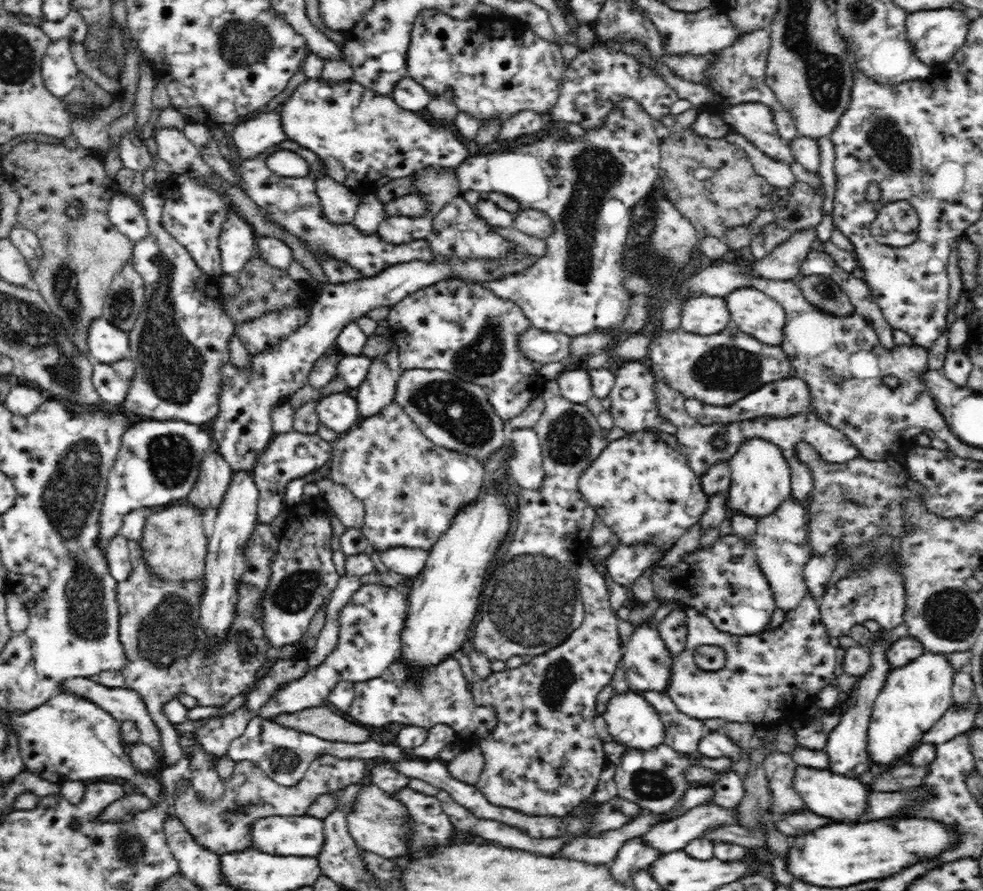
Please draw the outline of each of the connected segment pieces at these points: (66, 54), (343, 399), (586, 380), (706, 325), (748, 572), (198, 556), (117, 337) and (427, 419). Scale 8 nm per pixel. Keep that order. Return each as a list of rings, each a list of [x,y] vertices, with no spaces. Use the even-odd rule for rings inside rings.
[[[60,38],[58,42],[51,42],[42,58],[41,73],[44,84],[54,96],[66,97],[78,82],[78,69],[72,59],[71,40]]]
[[[347,391],[330,394],[313,405],[315,418],[338,434],[348,433],[360,422],[358,403]]]
[[[587,368],[564,371],[556,380],[560,388],[560,395],[569,402],[578,405],[586,405],[593,396],[593,385],[591,375]]]
[[[694,295],[681,302],[681,329],[694,334],[718,334],[731,326],[723,297]]]
[[[733,532],[720,536],[712,546],[706,546],[706,548],[698,546],[692,554],[688,554],[682,562],[678,562],[670,570],[661,568],[659,565],[652,568],[654,596],[660,604],[674,602],[682,610],[686,610],[688,606],[696,608],[711,618],[712,623],[721,631],[727,631],[731,635],[744,636],[761,633],[770,624],[772,613],[777,608],[769,582],[764,582],[764,575],[757,565],[756,557],[752,542],[742,540]]]
[[[178,502],[176,506],[168,506],[162,510],[153,510],[146,519],[139,540],[141,558],[149,566],[150,572],[160,577],[162,581],[196,580],[204,572],[208,546],[206,529],[200,512],[192,509],[186,502]]]
[[[103,316],[90,323],[86,342],[94,362],[111,365],[128,357],[127,332],[120,330]]]
[[[414,368],[399,374],[394,402],[435,446],[471,454],[482,461],[504,446],[505,422],[493,413],[488,394],[480,386],[442,370]]]

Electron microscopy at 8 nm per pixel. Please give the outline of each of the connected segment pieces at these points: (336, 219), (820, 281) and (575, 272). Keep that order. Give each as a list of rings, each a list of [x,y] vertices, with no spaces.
[[[329,173],[318,175],[315,185],[323,217],[334,224],[352,223],[361,193],[336,182]]]
[[[826,275],[800,276],[796,283],[808,302],[821,311],[835,315],[851,315],[855,312],[852,301],[842,287]]]
[[[621,98],[613,104],[613,108],[609,110],[605,118],[601,120],[600,124],[596,127],[592,127],[592,130],[586,130],[584,138],[582,140],[572,140],[570,133],[562,134],[548,134],[548,136],[540,136],[536,138],[536,142],[528,142],[528,144],[522,144],[522,146],[500,146],[496,152],[488,152],[488,154],[474,154],[474,156],[468,156],[465,162],[462,162],[457,167],[457,177],[460,185],[460,194],[464,191],[478,191],[479,193],[489,193],[496,191],[513,198],[524,209],[534,209],[545,212],[553,222],[552,234],[549,234],[545,239],[546,250],[538,255],[538,258],[534,265],[529,266],[523,272],[518,272],[516,275],[510,275],[507,277],[502,276],[498,280],[478,282],[473,279],[472,282],[476,282],[478,286],[483,286],[490,293],[494,293],[498,298],[504,298],[506,301],[513,302],[516,306],[519,306],[525,317],[531,322],[532,327],[536,327],[542,331],[560,332],[567,334],[568,336],[580,336],[586,333],[608,333],[609,336],[619,337],[619,334],[623,330],[623,322],[627,318],[627,314],[630,312],[632,296],[626,289],[626,271],[624,267],[624,250],[626,250],[626,240],[628,240],[628,232],[630,232],[631,217],[630,211],[632,207],[641,198],[645,198],[646,194],[652,190],[656,178],[659,178],[659,165],[661,162],[660,144],[656,132],[654,131],[655,119],[648,111],[644,110],[642,104],[633,98]]]

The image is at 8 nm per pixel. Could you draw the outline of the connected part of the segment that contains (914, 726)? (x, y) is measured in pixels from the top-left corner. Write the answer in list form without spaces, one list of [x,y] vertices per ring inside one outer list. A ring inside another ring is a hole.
[[[925,651],[907,665],[892,669],[872,705],[868,728],[868,757],[875,770],[890,767],[890,762],[906,758],[919,744],[921,736],[953,706],[952,682],[957,670],[950,657]]]

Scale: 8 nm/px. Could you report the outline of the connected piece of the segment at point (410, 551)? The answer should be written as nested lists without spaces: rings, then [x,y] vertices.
[[[396,546],[380,551],[379,555],[389,570],[411,580],[424,570],[428,553],[429,551],[420,547]]]

